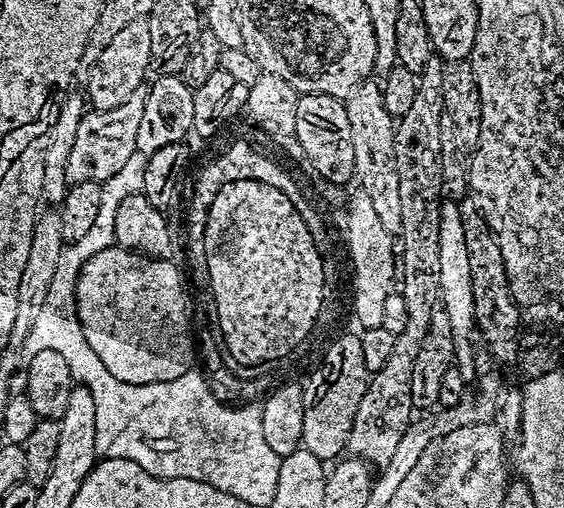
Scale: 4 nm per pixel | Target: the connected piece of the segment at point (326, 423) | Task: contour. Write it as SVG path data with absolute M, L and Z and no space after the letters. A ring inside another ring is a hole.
M347 333L337 338L328 347L323 362L303 385L305 424L302 448L307 449L309 455L317 455L317 459L324 463L344 456L349 431L353 431L353 419L357 419L357 407L361 407L361 399L365 399L368 380L361 337Z

